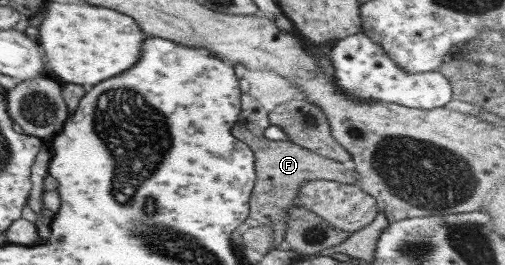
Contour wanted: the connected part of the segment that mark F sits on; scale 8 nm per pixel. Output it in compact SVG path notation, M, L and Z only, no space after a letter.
M241 124L232 126L232 135L251 147L254 152L256 181L250 196L250 213L244 220L251 226L279 222L279 208L283 208L283 218L293 205L298 204L298 190L308 180L330 180L345 184L359 184L359 175L355 170L345 169L343 163L307 150L293 141L272 141L255 136Z

